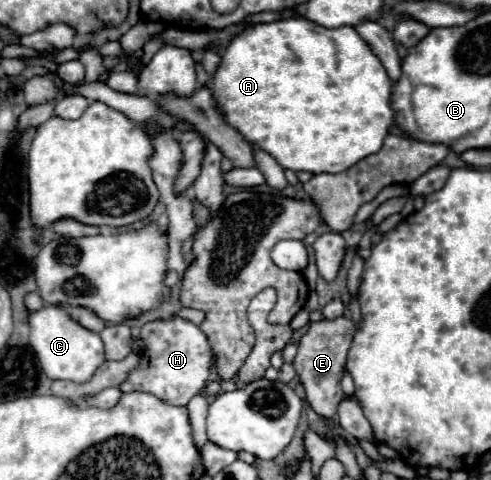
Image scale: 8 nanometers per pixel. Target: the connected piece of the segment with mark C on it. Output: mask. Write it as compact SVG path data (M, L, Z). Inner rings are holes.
M45 304L39 310L29 312L29 328L31 346L39 358L39 364L43 372L53 380L87 382L87 378L91 378L91 374L105 362L103 342L99 334L71 320L69 310L63 304Z

